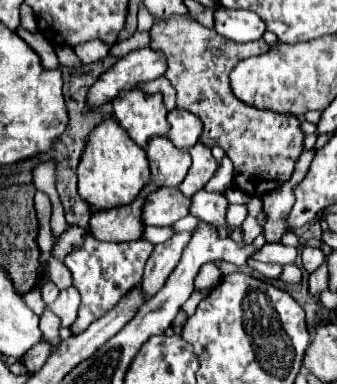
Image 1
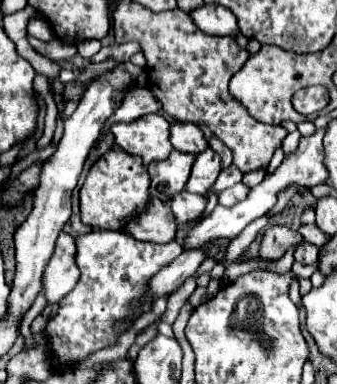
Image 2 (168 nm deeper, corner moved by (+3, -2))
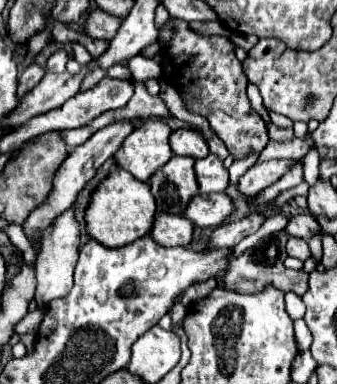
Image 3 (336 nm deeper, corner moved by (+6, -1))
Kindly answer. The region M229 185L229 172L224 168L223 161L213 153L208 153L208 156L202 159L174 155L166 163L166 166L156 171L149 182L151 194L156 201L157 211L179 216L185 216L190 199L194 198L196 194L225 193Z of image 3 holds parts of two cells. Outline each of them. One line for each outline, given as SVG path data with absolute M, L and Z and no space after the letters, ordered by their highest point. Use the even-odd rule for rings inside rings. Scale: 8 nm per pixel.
M208 153L206 158L195 159L195 172L199 193L225 193L230 185L229 172L216 154Z
M174 155L162 169L156 171L150 179L149 186L154 196L157 211L171 215L185 216L190 199L199 194L199 184L195 172L195 159Z

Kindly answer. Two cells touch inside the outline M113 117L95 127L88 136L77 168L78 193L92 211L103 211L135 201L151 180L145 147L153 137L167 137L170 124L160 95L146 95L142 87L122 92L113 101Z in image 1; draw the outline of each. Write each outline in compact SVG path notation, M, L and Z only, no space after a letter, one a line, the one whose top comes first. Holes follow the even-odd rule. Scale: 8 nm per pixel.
M137 86L122 92L113 101L113 107L113 118L139 147L147 147L153 137L168 136L168 111L160 95L146 95L142 87Z
M107 118L88 136L77 168L78 193L92 211L103 211L135 201L151 180L145 148L136 145L115 118Z

